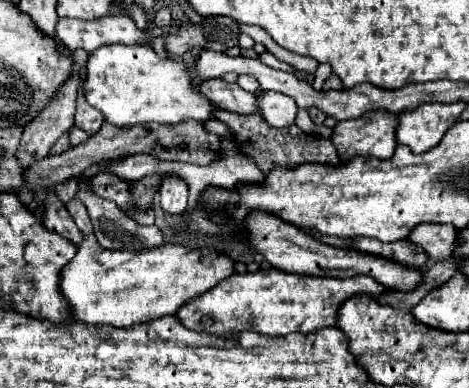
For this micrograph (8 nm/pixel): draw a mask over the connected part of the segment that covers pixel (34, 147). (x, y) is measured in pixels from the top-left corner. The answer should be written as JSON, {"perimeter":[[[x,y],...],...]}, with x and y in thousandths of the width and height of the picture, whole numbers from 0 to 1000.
{"perimeter":[[[179,129],[158,134],[158,155],[162,155],[158,191],[154,191],[149,206],[128,227],[128,237],[119,242],[119,253],[111,258],[111,268],[102,268],[102,273],[94,278],[94,289],[51,330],[47,356],[43,356],[43,376],[38,376],[38,392],[34,392],[34,397],[38,397],[34,407],[38,407],[38,418],[43,418],[47,428],[64,428],[64,423],[72,423],[72,418],[98,407],[98,402],[102,402],[102,387],[111,381],[111,371],[115,371],[132,345],[141,345],[141,340],[149,335],[149,325],[158,320],[162,232],[166,232],[166,186],[171,186],[171,170],[183,160],[183,149],[188,149],[188,139],[183,139]]]}

